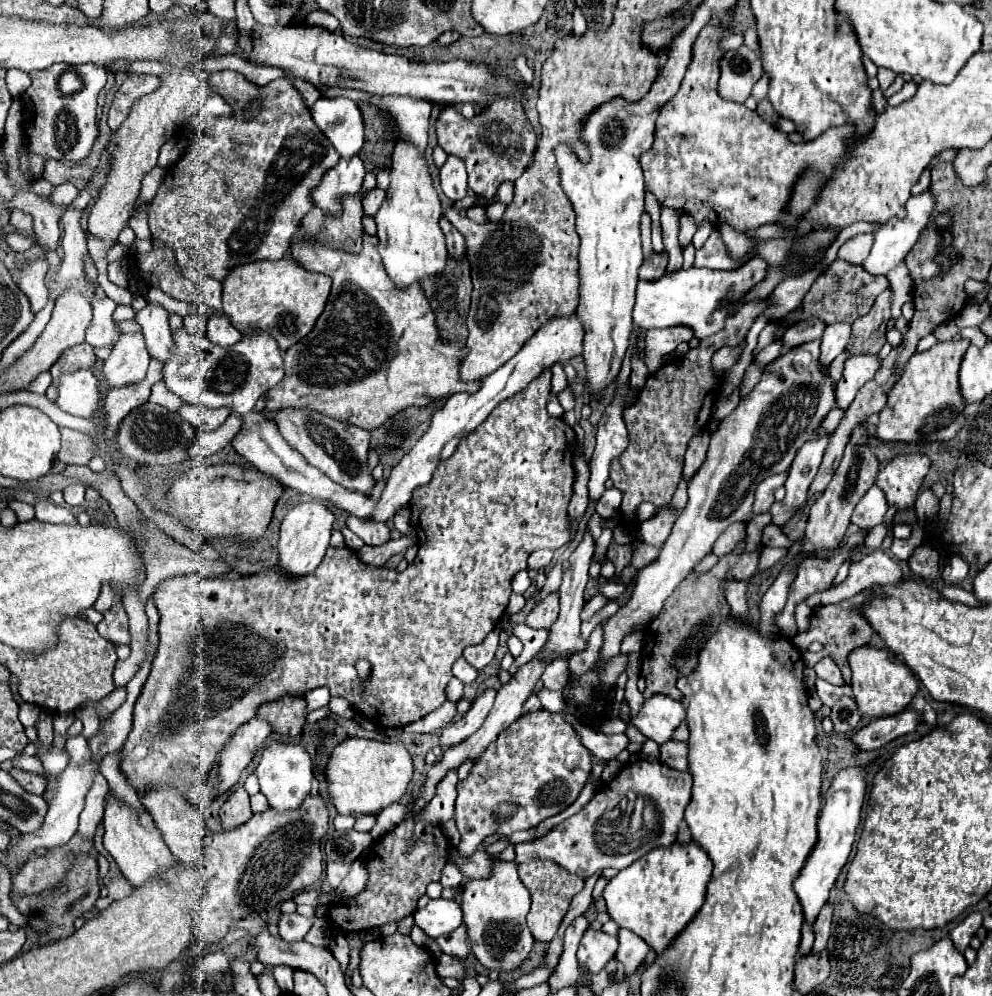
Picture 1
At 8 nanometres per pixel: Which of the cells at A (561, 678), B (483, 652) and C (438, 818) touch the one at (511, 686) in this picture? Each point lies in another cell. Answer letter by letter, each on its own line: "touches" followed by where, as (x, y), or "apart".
A: touches (544, 670)
B: apart
C: touches (434, 790)

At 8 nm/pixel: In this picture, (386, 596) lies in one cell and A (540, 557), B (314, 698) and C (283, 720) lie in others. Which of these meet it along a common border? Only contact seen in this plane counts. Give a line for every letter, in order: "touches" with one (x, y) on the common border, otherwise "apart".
A: touches (535, 550)
B: touches (320, 686)
C: touches (279, 698)

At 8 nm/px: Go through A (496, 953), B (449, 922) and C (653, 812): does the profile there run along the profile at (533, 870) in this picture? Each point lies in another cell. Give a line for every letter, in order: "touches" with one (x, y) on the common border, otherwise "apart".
A: touches (530, 903)
B: apart
C: touches (556, 864)

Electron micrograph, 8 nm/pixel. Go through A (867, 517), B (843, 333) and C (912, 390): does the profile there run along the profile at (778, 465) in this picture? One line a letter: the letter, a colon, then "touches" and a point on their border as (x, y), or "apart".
A: apart
B: touches (819, 356)
C: apart

